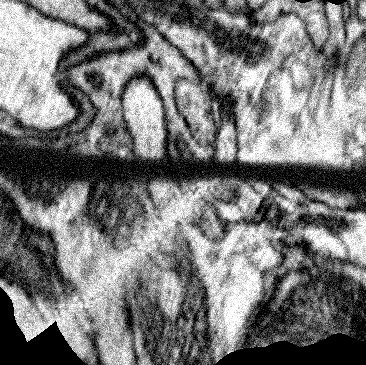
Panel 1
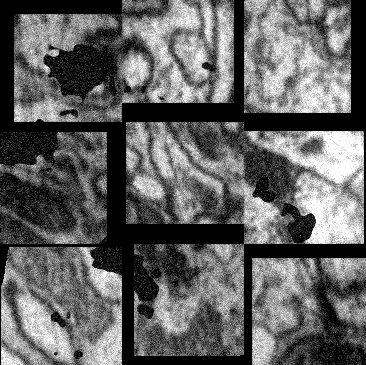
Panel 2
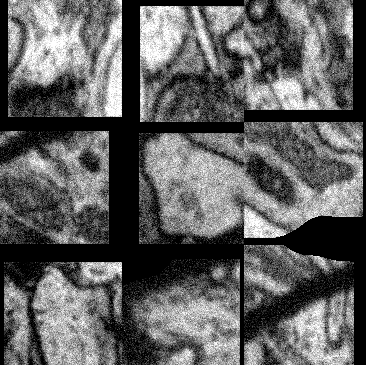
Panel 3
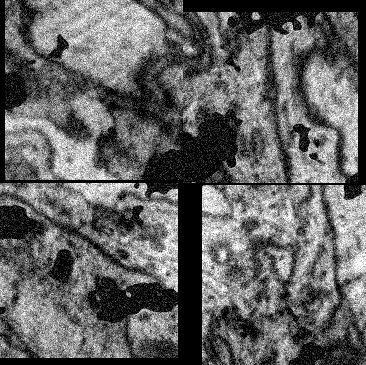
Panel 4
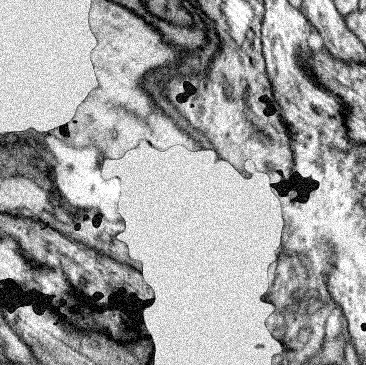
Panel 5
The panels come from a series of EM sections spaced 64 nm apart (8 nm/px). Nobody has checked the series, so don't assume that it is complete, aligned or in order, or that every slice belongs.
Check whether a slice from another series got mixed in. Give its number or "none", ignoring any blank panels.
none

